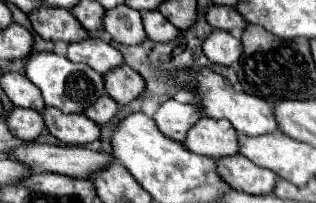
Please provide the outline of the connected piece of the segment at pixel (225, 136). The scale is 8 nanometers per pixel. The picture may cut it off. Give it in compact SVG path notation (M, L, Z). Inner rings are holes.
M200 118L186 134L184 148L194 154L218 158L238 154L238 134L228 120Z

